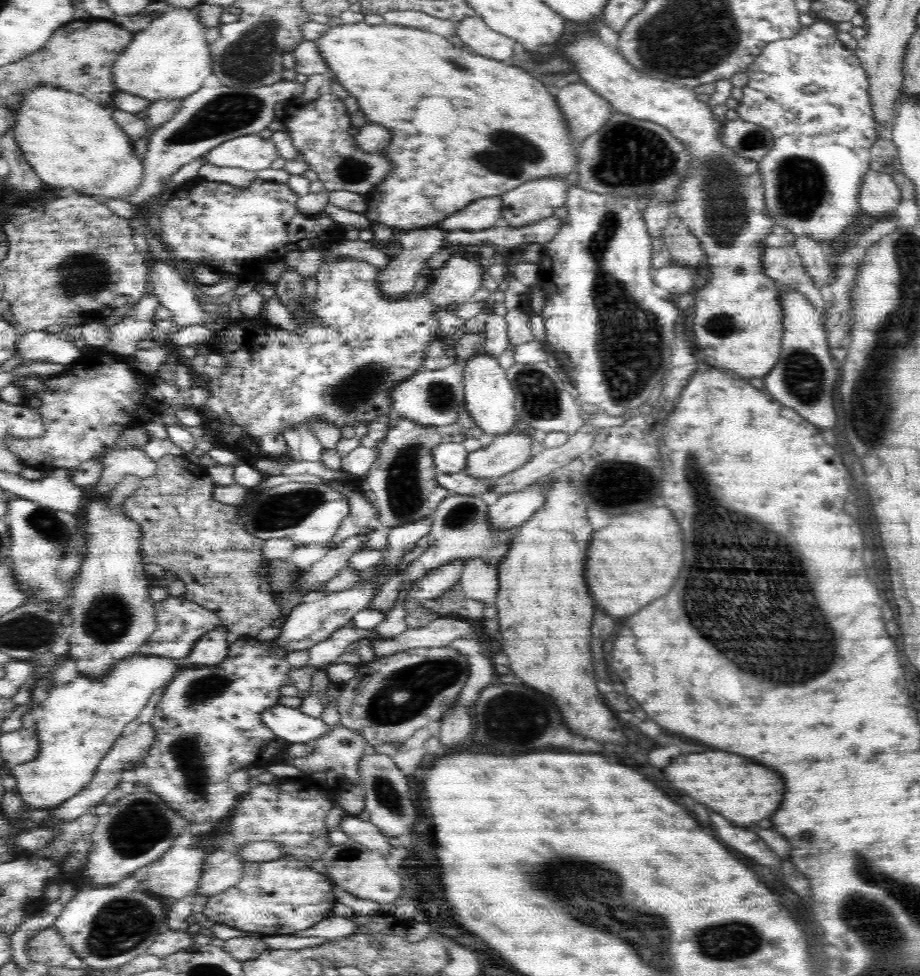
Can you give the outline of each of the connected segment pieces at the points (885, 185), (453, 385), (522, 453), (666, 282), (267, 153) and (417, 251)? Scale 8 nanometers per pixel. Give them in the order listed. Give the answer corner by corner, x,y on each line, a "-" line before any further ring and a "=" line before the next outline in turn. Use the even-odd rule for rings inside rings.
869,169
862,178
858,202
861,210
874,218
888,218
900,202
901,190
891,175
=
467,360
456,362
440,370
420,369
412,378
400,382
391,397
390,415
411,420
420,426
450,426
458,420
458,412
465,407
463,387
464,365
=
508,433
488,446
469,452
464,474
474,478
498,478
520,468
531,455
531,433
=
677,264
653,270
652,276
656,286
679,296
692,292
697,277
693,268
=
248,134
212,148
203,157
208,164
214,166
257,171
270,168
277,158
277,151
271,139
=
437,223
426,227
415,227
412,230
397,229
396,239
400,243
402,250
400,254
397,254
395,258
392,258
391,262
384,269
381,270
379,275
379,286
381,292
389,300
392,298
402,298
402,296
408,296
414,291
416,286
416,280
420,277
421,271
425,268
425,260
432,258
433,254
436,254
440,248
443,248
443,240
446,238
448,230
442,230
437,226

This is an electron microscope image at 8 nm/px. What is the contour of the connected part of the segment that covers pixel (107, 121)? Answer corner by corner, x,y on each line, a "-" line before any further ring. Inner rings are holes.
37,84
23,92
19,109
15,111
13,133
16,144
38,176
50,184
48,187
75,188
82,194
104,200
126,198
141,185
145,169
143,161
136,156
132,139
114,122
111,108
100,108
100,104
77,92

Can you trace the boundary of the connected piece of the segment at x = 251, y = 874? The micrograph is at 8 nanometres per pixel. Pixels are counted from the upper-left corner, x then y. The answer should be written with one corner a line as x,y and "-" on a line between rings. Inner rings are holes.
288,855
270,862
248,862
236,886
208,898
204,916
212,922
244,932
257,932
262,936
292,935
293,932
312,928
334,915
337,901
329,878
314,872
308,864

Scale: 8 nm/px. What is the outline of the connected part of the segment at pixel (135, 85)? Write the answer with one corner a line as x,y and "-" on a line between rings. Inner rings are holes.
200,5
194,8
169,8
161,17
152,20
146,29
134,33
132,42
120,53
112,68
112,78
117,91
145,98
152,103
156,100
184,100
204,86
206,78
212,76
213,70
210,66
213,61
206,38
209,28
205,28
197,16
197,8

